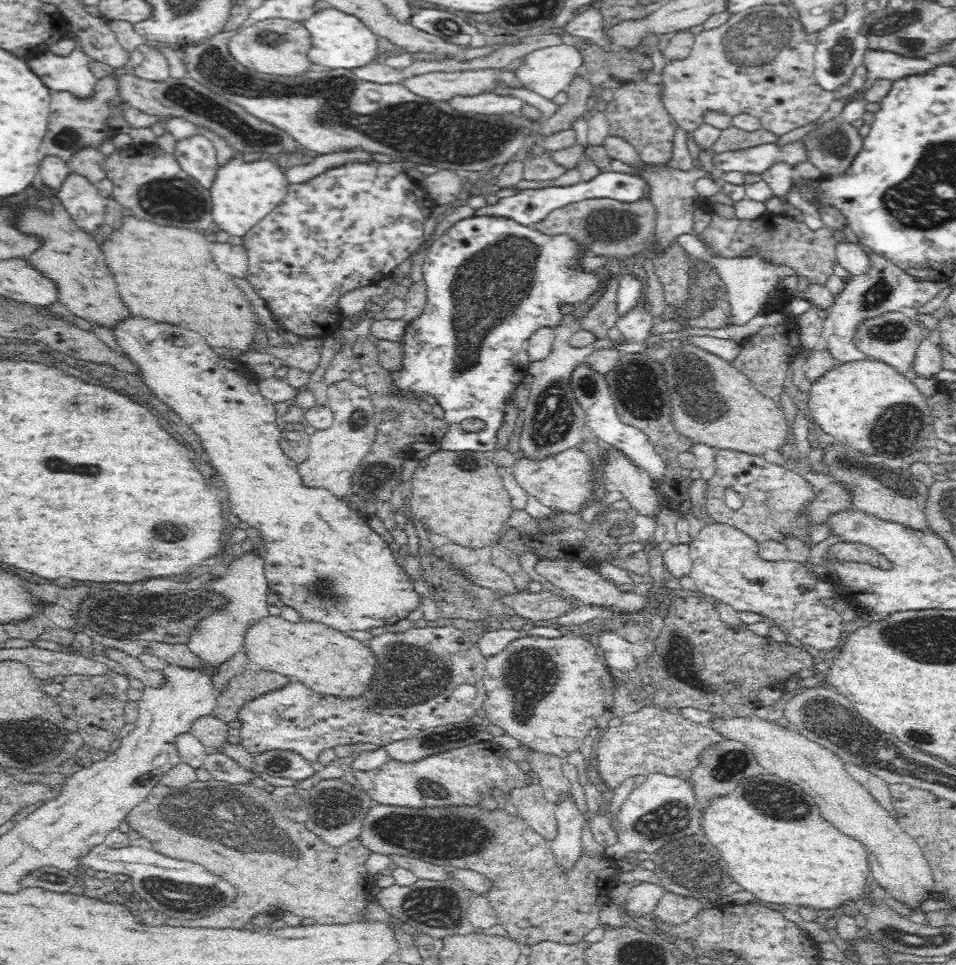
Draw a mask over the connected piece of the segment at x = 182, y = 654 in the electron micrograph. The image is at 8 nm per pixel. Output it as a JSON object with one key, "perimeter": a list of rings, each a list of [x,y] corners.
{"perimeter":[[[187,642],[154,643],[149,646],[148,651],[162,658],[170,667],[198,670],[204,672],[204,675],[210,678],[218,676],[218,672],[220,672],[220,664],[201,659],[198,654],[192,652]]]}

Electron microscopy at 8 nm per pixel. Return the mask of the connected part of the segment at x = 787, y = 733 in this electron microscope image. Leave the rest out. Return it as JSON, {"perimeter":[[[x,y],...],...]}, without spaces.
{"perimeter":[[[724,716],[723,718],[718,717],[712,723],[715,729],[722,733],[725,738],[743,742],[745,746],[748,746],[755,753],[759,764],[768,773],[782,778],[782,780],[788,780],[788,782],[792,782],[796,786],[800,786],[806,794],[809,794],[810,798],[813,798],[814,802],[820,806],[822,816],[840,834],[846,834],[846,836],[858,840],[864,846],[864,850],[870,856],[872,878],[876,880],[876,884],[880,886],[880,890],[883,890],[889,898],[892,898],[896,904],[900,904],[908,912],[905,917],[910,922],[930,927],[930,922],[926,918],[928,914],[923,909],[924,902],[930,900],[930,898],[934,898],[935,895],[933,892],[934,880],[932,879],[932,871],[930,871],[928,861],[924,859],[924,855],[920,851],[920,847],[916,841],[901,830],[893,814],[884,810],[866,787],[846,773],[842,765],[843,762],[838,756],[820,746],[820,744],[810,741],[804,735],[800,734],[798,730],[792,727],[782,727],[777,722],[770,721],[768,717],[760,719],[760,717],[732,718]]]}

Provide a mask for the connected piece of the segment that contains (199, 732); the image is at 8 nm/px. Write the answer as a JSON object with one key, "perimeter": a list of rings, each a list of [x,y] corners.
{"perimeter":[[[212,716],[197,719],[189,733],[200,742],[202,747],[210,751],[222,750],[228,744],[228,724]]]}

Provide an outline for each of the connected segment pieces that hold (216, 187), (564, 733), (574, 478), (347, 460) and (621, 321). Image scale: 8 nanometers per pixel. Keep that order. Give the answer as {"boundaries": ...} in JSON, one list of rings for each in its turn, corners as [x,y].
{"boundaries":[[[[240,154],[234,162],[227,162],[218,168],[218,176],[209,188],[212,202],[212,218],[232,236],[242,236],[246,230],[270,214],[286,198],[286,174],[276,168],[272,162],[258,160],[252,164],[242,164]]],[[[520,635],[507,642],[500,652],[485,657],[485,698],[482,710],[492,724],[504,729],[508,736],[520,744],[532,748],[536,753],[555,755],[564,759],[570,752],[584,750],[590,742],[591,731],[596,720],[609,720],[612,706],[612,677],[607,667],[598,662],[596,648],[580,638],[558,636],[545,638]]],[[[576,446],[568,447],[540,458],[520,454],[520,460],[512,465],[514,478],[528,495],[535,496],[544,506],[554,509],[575,511],[589,494],[589,464]]],[[[348,378],[332,383],[327,388],[327,409],[332,413],[332,422],[327,428],[315,430],[309,436],[309,453],[304,462],[297,463],[301,479],[308,486],[328,490],[332,495],[346,496],[349,478],[361,458],[369,452],[376,434],[373,424],[372,397],[366,385]]],[[[646,301],[636,305],[626,316],[618,318],[615,326],[620,334],[624,336],[623,343],[642,344],[649,337],[651,326],[656,323],[656,319],[649,313]]]]}

